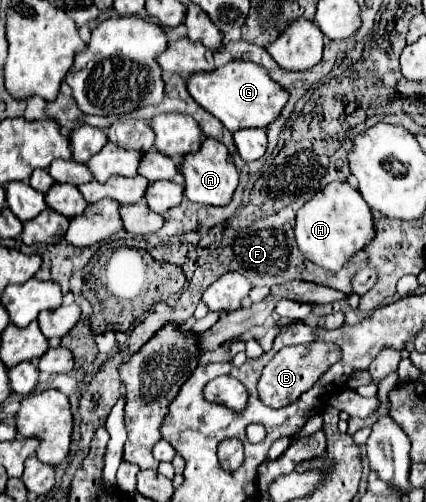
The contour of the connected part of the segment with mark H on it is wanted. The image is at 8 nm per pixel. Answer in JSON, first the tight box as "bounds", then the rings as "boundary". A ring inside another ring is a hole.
{"bounds":[294,183,376,271],"boundary":[[[330,183],[298,209],[294,225],[296,243],[302,255],[326,271],[340,271],[348,261],[374,239],[376,225],[370,207],[350,183]]]}

